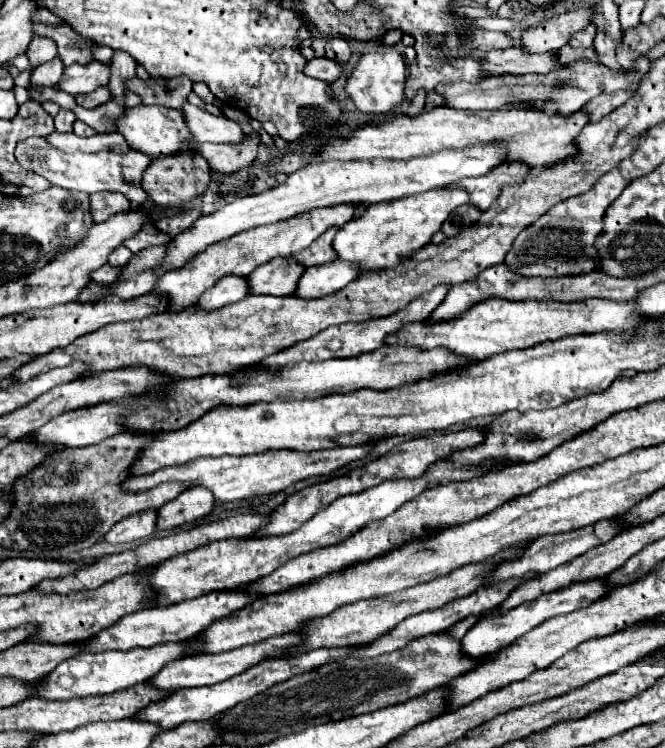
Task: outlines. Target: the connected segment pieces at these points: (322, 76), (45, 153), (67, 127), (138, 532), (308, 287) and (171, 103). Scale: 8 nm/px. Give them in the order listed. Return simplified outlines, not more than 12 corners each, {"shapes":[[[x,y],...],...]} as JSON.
{"shapes":[[[326,56],[312,58],[306,74],[328,84],[336,82],[344,66]],[[46,138],[16,146],[24,170],[54,186],[120,192],[144,204],[138,150],[66,154]],[[68,110],[54,116],[56,132],[72,132],[76,116]],[[156,510],[120,520],[104,540],[130,544],[154,532]],[[348,264],[306,268],[292,296],[300,300],[338,292],[356,280]],[[188,78],[130,80],[144,104],[182,108]]]}

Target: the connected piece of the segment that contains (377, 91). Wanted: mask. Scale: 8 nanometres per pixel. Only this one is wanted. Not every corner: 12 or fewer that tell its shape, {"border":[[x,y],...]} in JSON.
{"border":[[368,48],[346,92],[362,114],[404,102],[406,62],[396,48]]}

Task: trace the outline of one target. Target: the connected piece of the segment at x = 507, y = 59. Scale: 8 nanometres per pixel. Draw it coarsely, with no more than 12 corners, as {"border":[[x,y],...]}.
{"border":[[520,46],[490,52],[494,74],[548,74],[560,68],[556,52],[528,54]]}

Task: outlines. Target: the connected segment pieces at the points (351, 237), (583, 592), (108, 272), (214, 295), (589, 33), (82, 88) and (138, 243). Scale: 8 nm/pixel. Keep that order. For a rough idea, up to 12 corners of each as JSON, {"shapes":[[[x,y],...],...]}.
{"shapes":[[[468,194],[370,204],[340,226],[336,258],[360,276],[430,244]],[[590,580],[548,592],[500,616],[462,638],[462,654],[494,654],[544,620],[610,592]],[[104,264],[90,276],[98,284],[112,284],[120,276],[120,268]],[[224,276],[200,308],[216,310],[248,294],[246,278]],[[596,26],[572,36],[572,48],[590,48],[594,44]],[[108,62],[72,64],[58,88],[70,94],[108,86]],[[144,224],[122,244],[130,252],[166,244],[170,238],[156,232],[154,224]]]}

